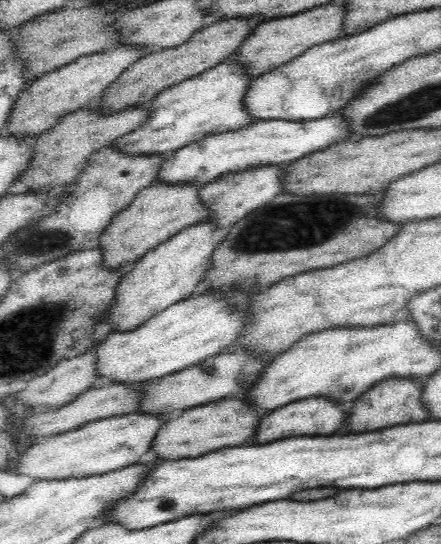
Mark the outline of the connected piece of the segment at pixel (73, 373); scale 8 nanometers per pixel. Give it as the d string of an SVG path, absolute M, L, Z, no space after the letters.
M97 344L89 348L81 355L62 359L57 365L54 365L48 372L35 377L29 381L27 387L18 392L18 398L27 405L65 405L73 399L77 399L81 393L100 383L99 374L97 374Z

